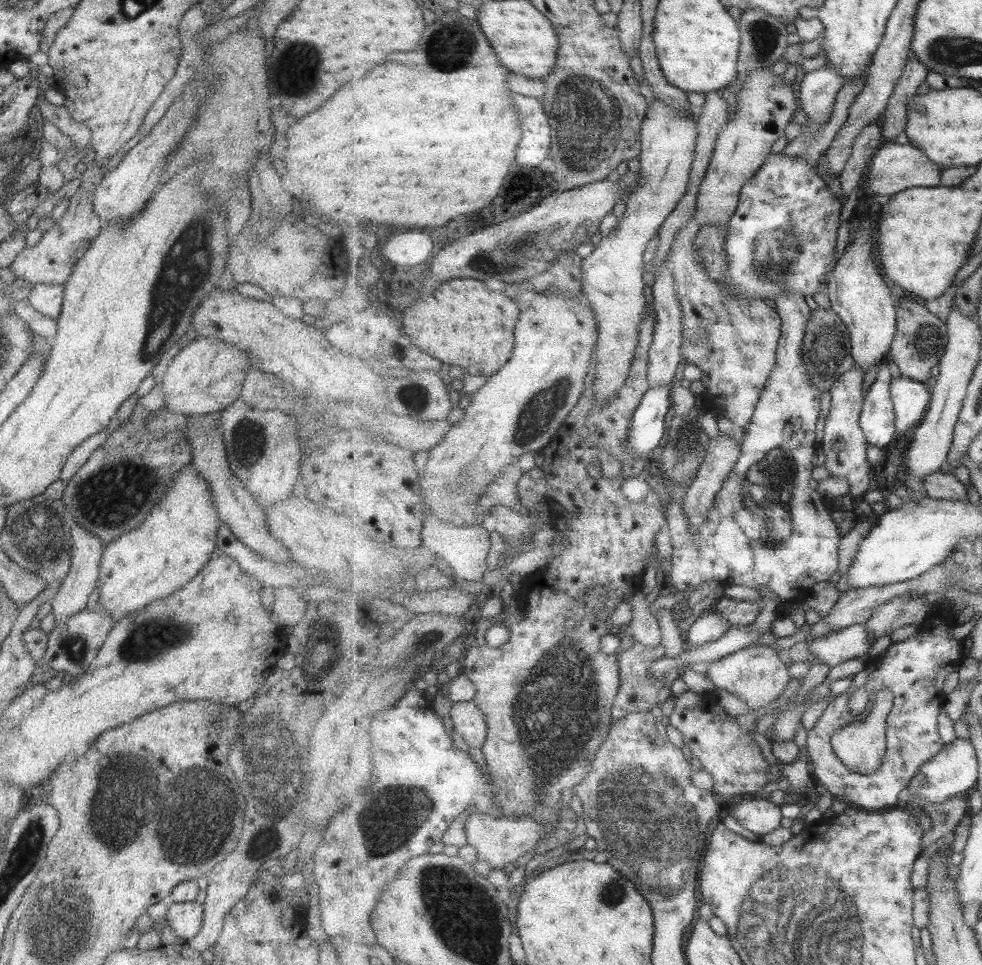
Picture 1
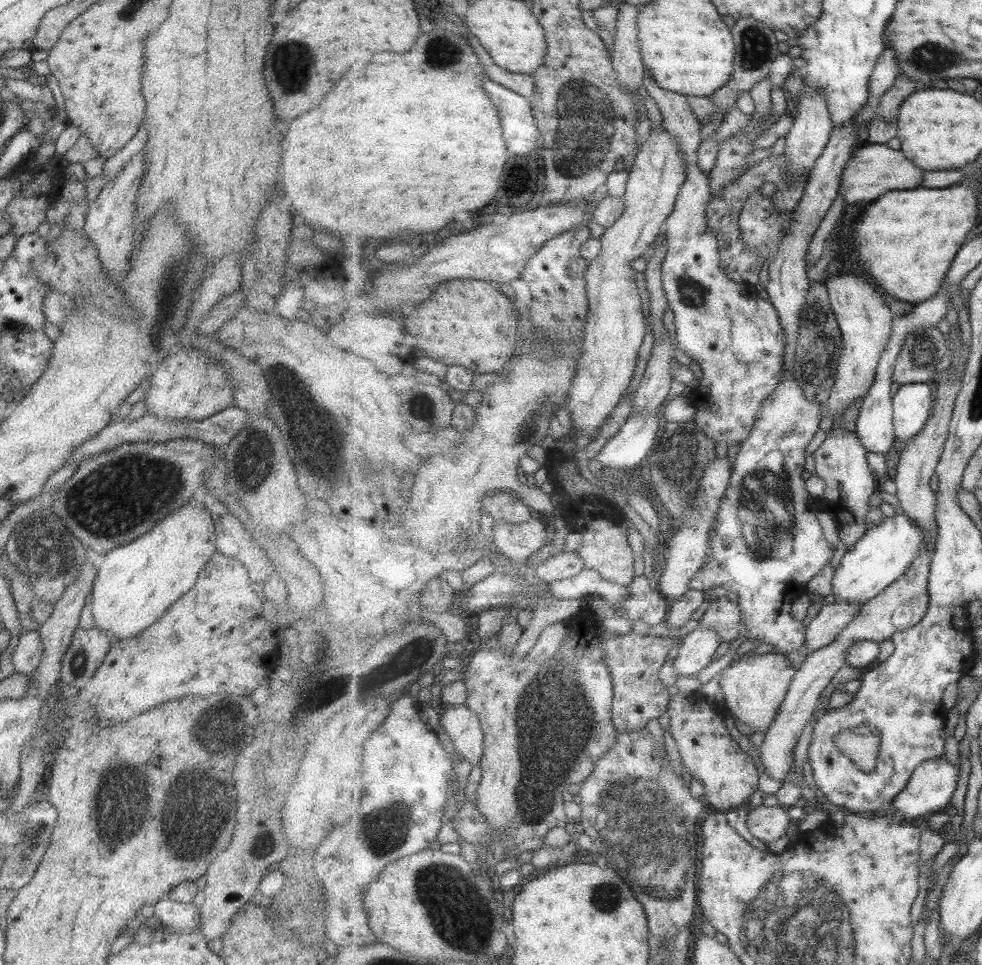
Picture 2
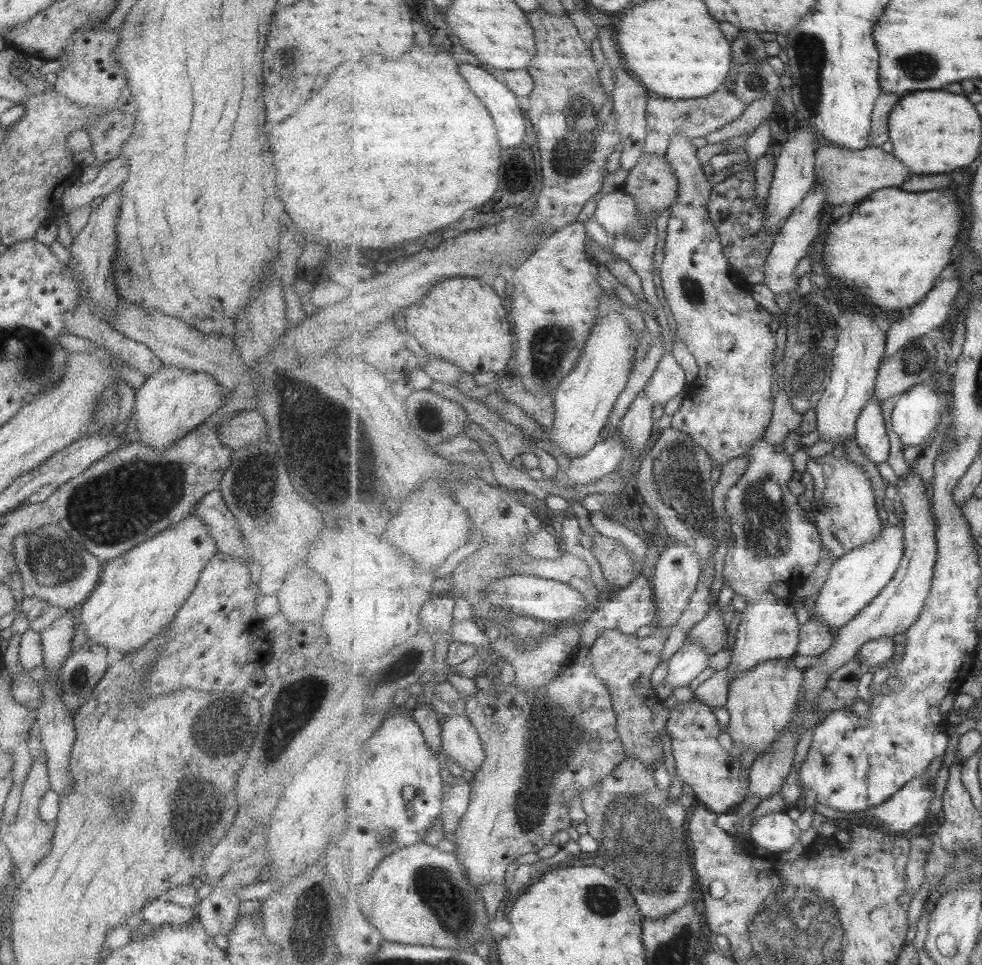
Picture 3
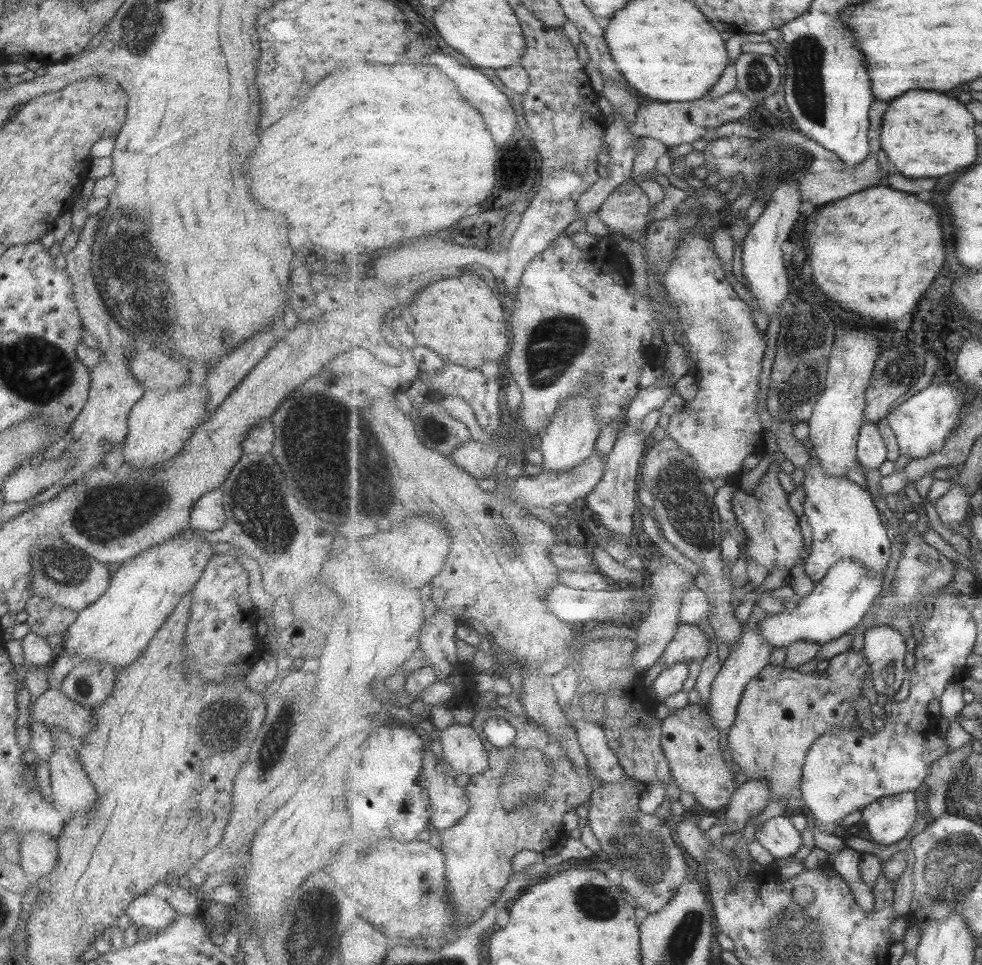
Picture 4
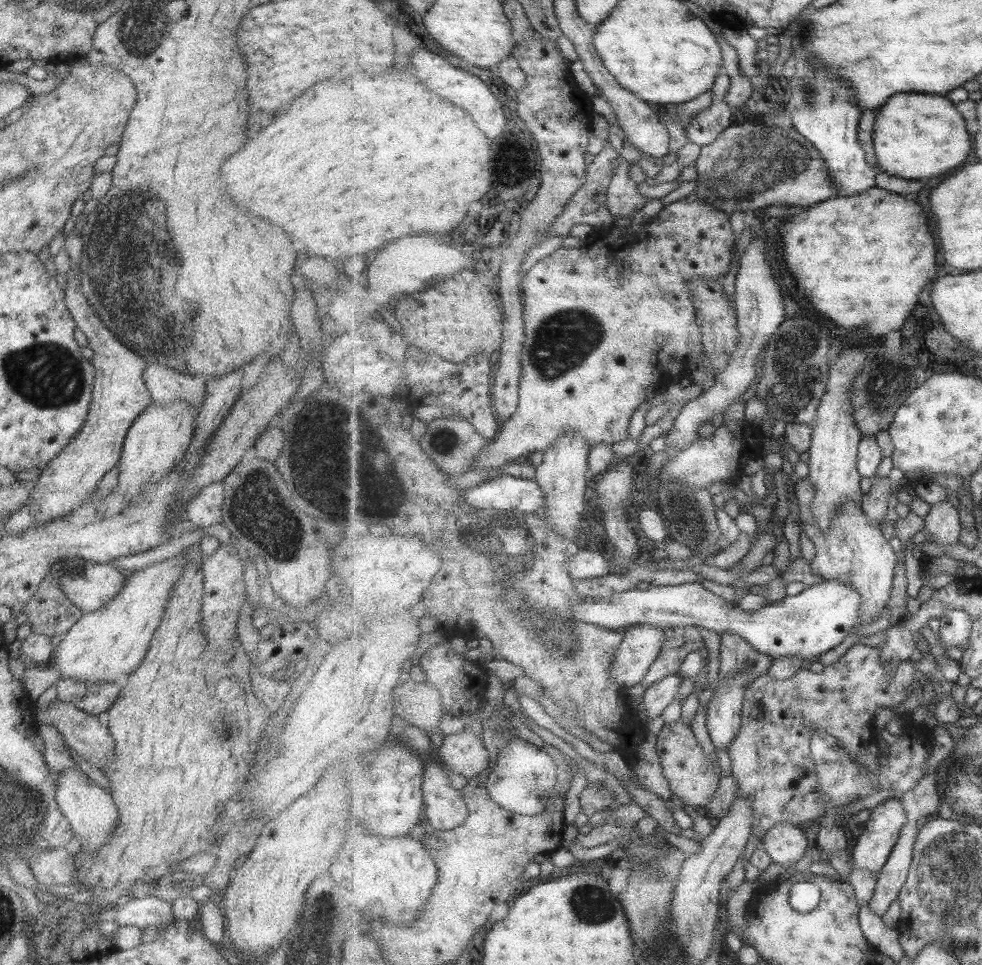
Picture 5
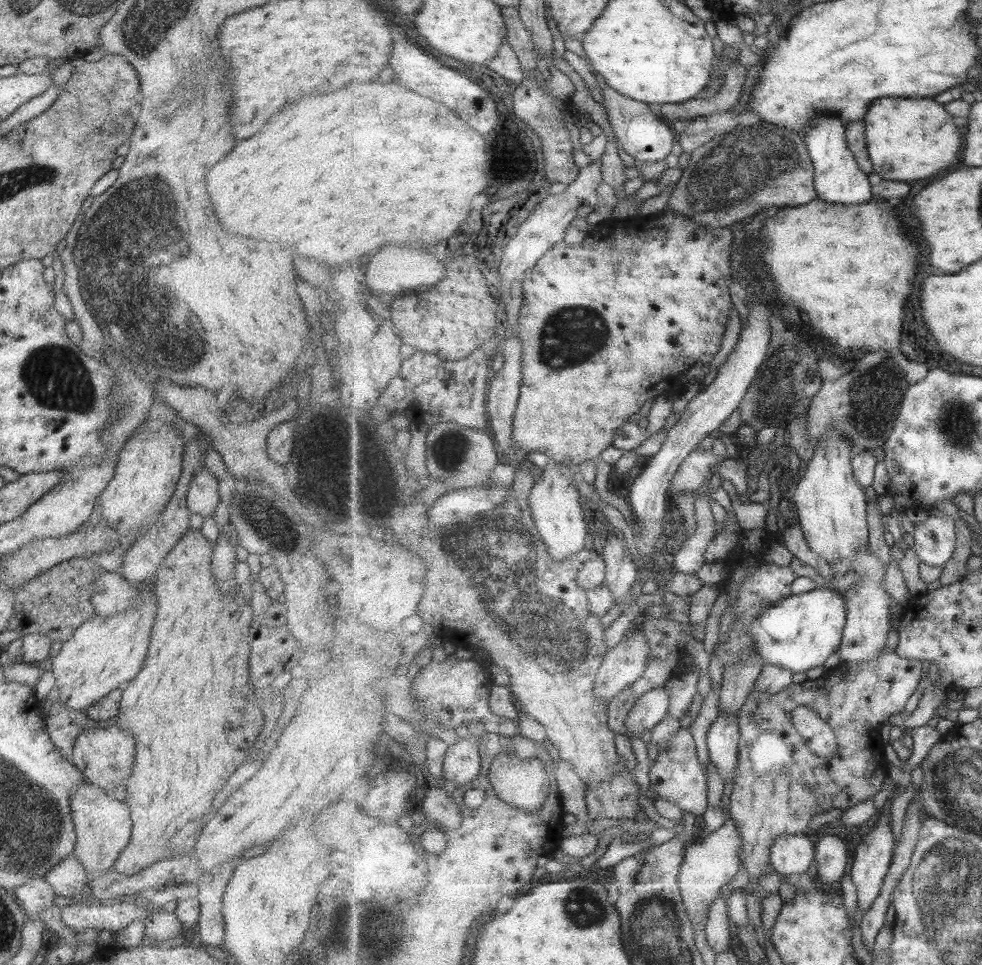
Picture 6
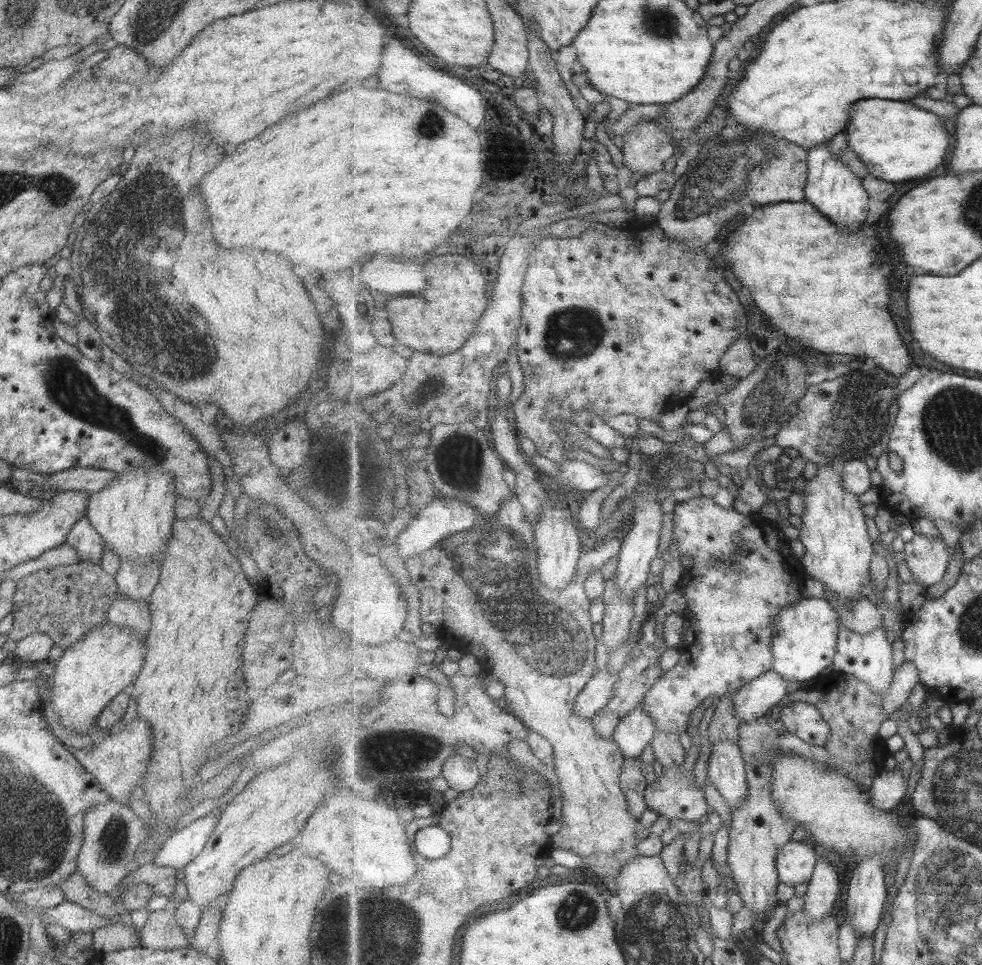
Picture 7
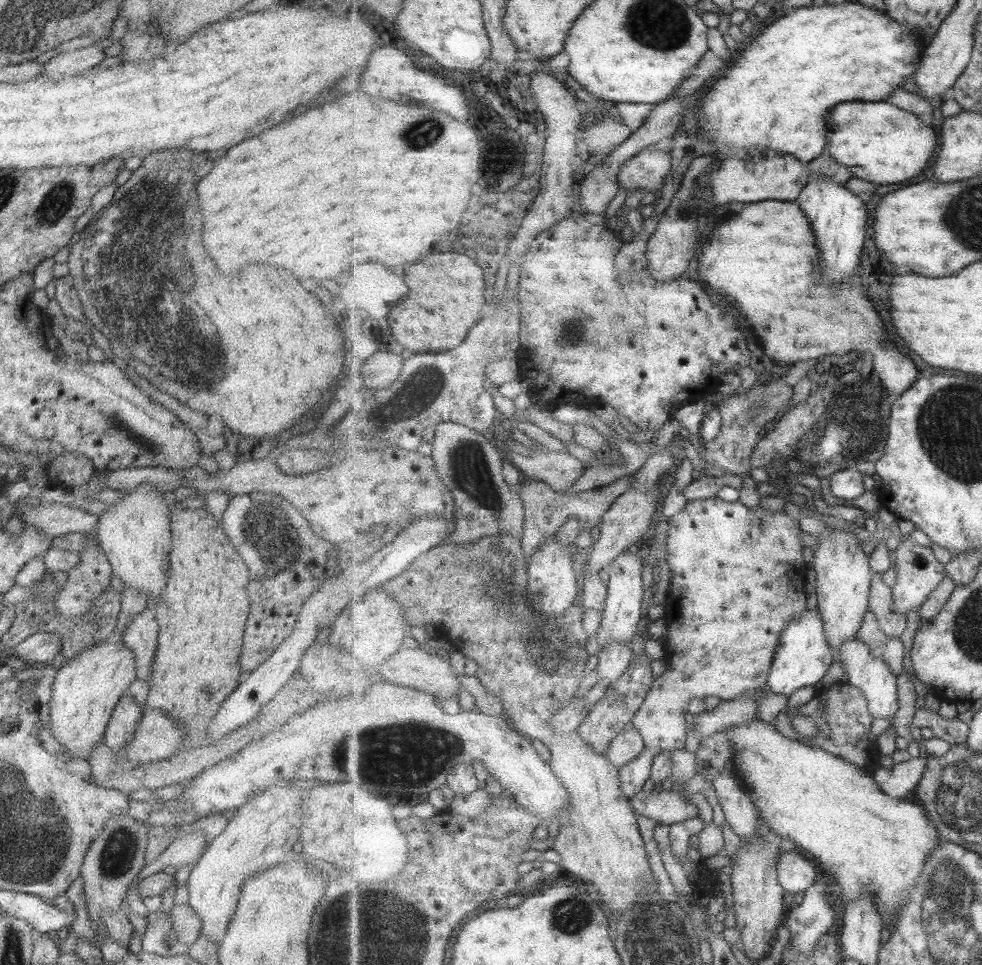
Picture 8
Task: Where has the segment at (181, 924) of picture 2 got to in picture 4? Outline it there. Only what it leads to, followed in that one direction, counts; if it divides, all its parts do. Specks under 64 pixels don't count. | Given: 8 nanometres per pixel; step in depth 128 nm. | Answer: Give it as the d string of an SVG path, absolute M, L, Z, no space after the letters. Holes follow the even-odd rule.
M147 893L136 896L128 904L124 914L131 919L133 925L144 926L151 933L163 930L179 915L167 901Z

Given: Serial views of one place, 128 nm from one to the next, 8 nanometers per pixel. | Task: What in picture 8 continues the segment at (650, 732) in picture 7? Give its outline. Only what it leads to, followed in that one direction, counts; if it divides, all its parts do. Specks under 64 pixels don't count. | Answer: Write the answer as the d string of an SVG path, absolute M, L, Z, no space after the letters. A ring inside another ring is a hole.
M630 725L618 734L606 753L610 761L620 770L623 765L635 760L645 750L646 742L641 731Z

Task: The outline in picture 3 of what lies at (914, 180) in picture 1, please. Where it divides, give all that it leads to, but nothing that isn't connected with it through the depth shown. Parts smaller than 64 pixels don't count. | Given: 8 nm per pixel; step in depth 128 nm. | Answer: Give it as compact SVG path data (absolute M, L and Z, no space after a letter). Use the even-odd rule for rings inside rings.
M825 143L817 149L816 183L821 183L828 190L828 202L833 205L856 205L877 190L899 188L913 176L911 170L897 160L893 154L887 154L880 147L868 147L864 150L847 150Z

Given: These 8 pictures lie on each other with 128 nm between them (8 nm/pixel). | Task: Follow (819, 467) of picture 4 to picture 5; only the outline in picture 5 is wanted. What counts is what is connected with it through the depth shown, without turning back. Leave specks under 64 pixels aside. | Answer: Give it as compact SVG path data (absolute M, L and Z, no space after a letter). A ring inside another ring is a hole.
M807 477L798 480L795 495L800 506L801 528L817 547L817 556L810 563L812 573L824 580L839 579L851 583L863 597L859 621L857 626L853 627L855 632L855 629L863 624L871 623L873 617L877 620L878 614L886 610L892 597L892 586L896 576L897 552L893 550L885 534L873 524L873 520L865 516L862 504L855 504L851 500L845 502L845 506L841 506L841 510L837 510L837 514L833 516L831 530L825 532L817 526L817 518L813 514L813 501L817 495L817 488L813 486L811 480Z

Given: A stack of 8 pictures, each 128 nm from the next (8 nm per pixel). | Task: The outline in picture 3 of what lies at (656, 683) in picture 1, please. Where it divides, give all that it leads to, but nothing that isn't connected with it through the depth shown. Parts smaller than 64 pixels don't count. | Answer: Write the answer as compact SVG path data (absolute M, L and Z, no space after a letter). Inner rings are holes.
M619 630L605 631L591 650L594 666L611 690L618 720L617 732L624 742L627 757L643 760L653 771L657 766L657 760L663 757L658 736L661 730L666 728L672 710L666 708L664 700L657 696L655 686L651 682L651 671L662 661L668 638L665 632L658 630L644 639L624 634Z

